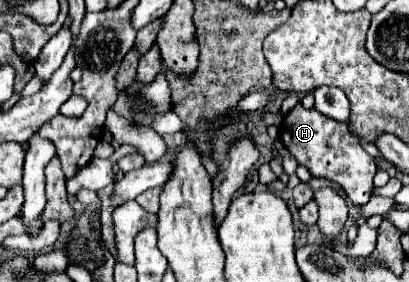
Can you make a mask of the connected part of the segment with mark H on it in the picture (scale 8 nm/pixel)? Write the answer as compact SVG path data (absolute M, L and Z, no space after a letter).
M297 103L285 115L283 125L279 127L279 139L299 165L307 167L313 177L323 177L341 185L353 203L363 203L373 195L373 175L377 171L375 161L359 145L357 137L349 131L345 123L333 121L319 111L305 109L301 103Z

